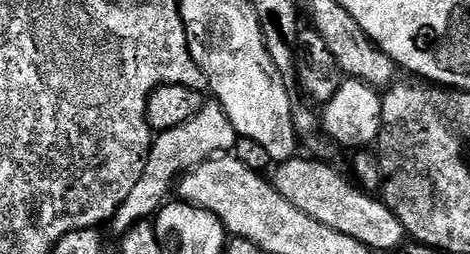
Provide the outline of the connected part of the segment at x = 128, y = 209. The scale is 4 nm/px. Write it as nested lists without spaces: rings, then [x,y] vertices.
[[[215,100],[205,101],[202,112],[198,112],[194,120],[186,120],[186,124],[178,128],[157,133],[152,143],[152,150],[148,154],[148,163],[142,180],[134,184],[134,192],[130,192],[130,196],[126,196],[126,200],[118,208],[115,218],[110,223],[111,229],[116,229],[117,235],[122,236],[130,228],[134,228],[134,224],[149,221],[169,197],[167,194],[171,190],[173,193],[181,176],[207,162],[209,158],[235,151],[237,137],[234,124],[230,124],[226,112]]]

